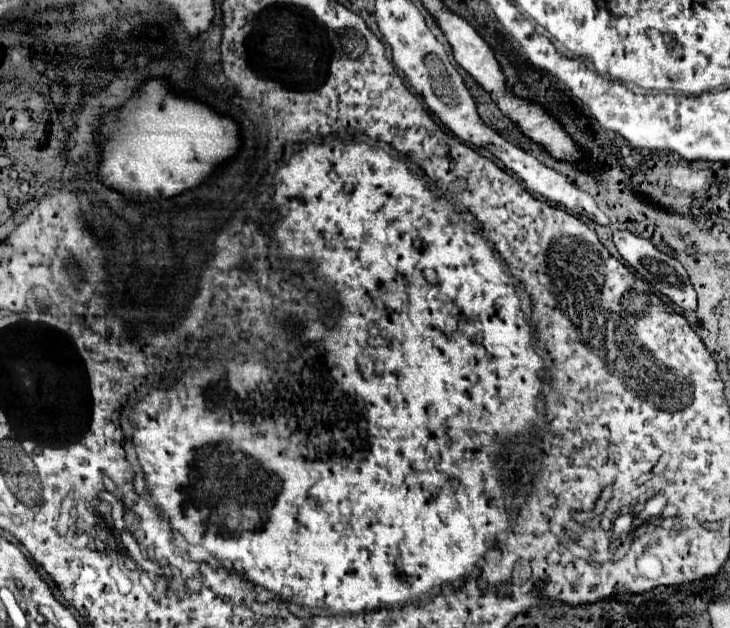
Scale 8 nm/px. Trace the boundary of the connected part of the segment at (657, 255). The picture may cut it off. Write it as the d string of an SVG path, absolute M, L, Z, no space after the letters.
M616 230L612 234L612 240L614 240L620 256L628 262L628 266L632 266L646 282L650 282L656 290L660 290L664 296L668 296L680 308L684 308L684 310L696 310L696 290L694 290L694 286L692 286L692 282L690 282L684 266L676 258L666 256L664 252L656 250L648 240L644 240L640 236L634 236L628 230Z

